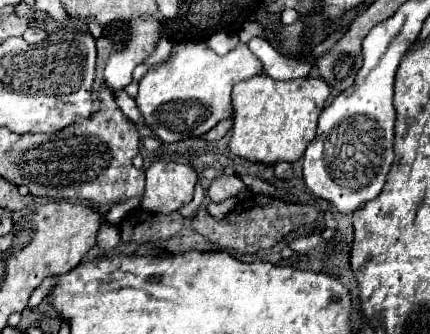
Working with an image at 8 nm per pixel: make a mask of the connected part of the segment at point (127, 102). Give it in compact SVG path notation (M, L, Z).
M118 90L118 92L114 92L114 100L116 100L116 104L118 104L118 108L132 120L132 122L136 122L136 124L142 124L140 122L140 112L138 112L138 108L136 108L136 104L134 104L134 100L124 92L124 90Z

